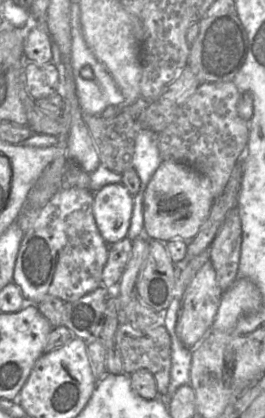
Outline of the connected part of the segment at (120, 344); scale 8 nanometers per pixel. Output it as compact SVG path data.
M128 322L120 323L115 334L115 343L121 355L123 373L130 375L141 369L148 370L155 379L158 397L165 396L170 383L171 340L164 325L138 330Z

